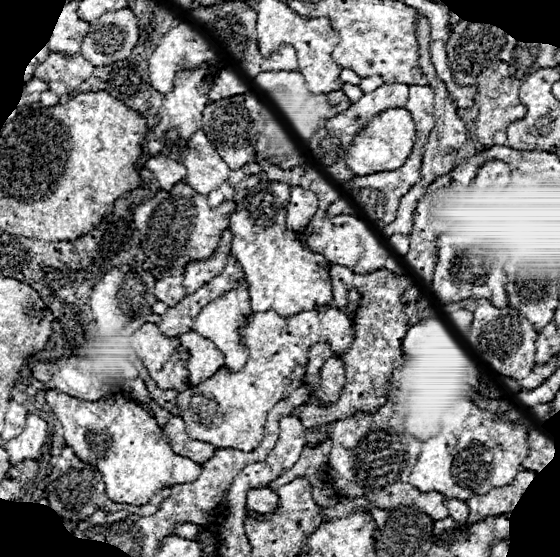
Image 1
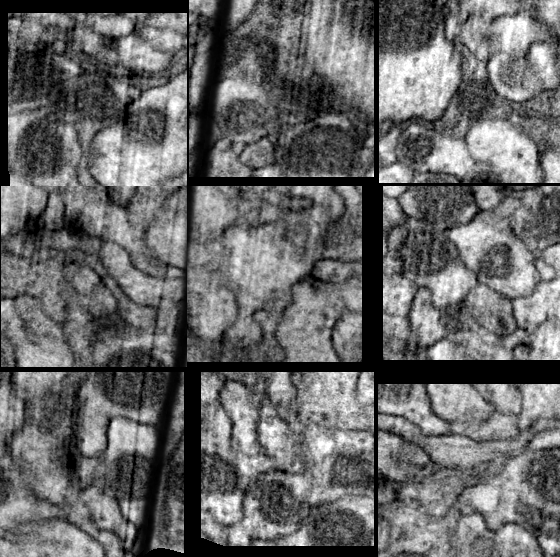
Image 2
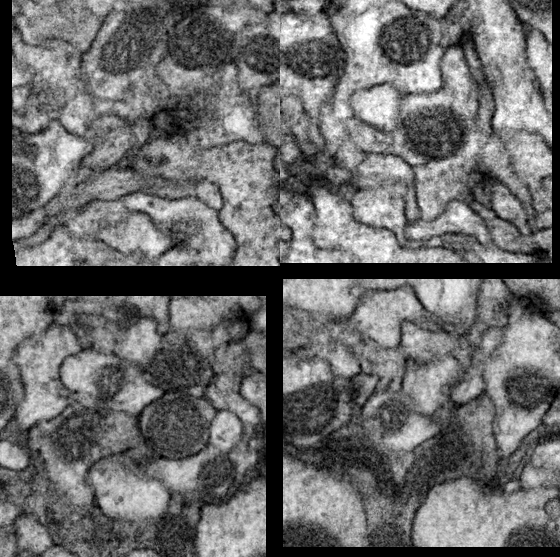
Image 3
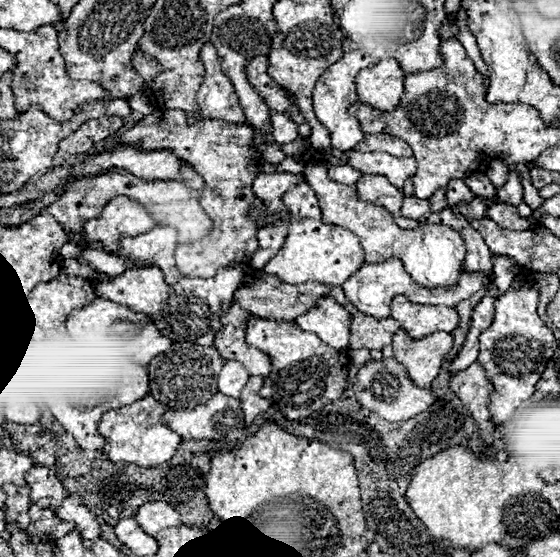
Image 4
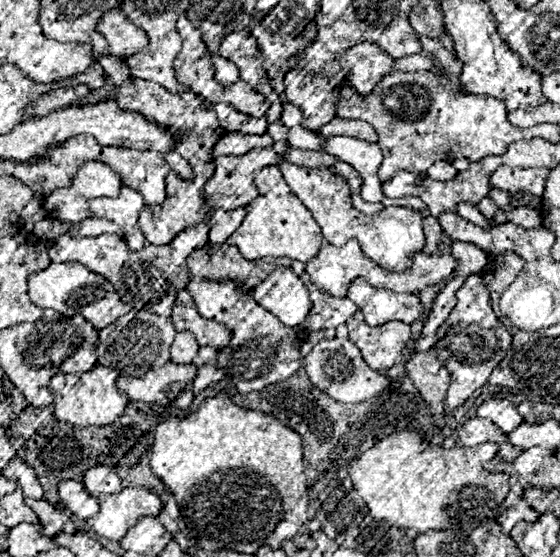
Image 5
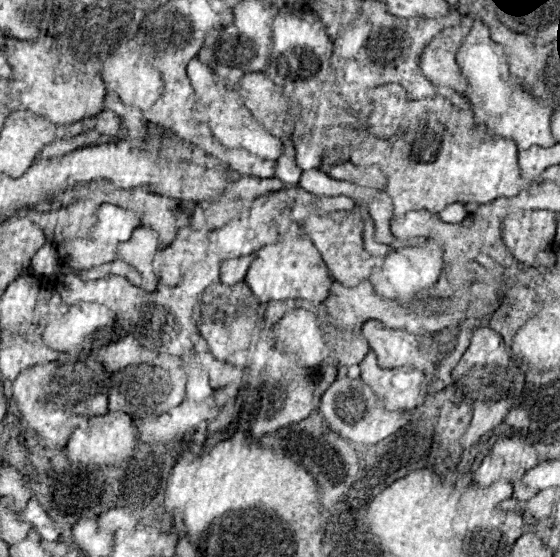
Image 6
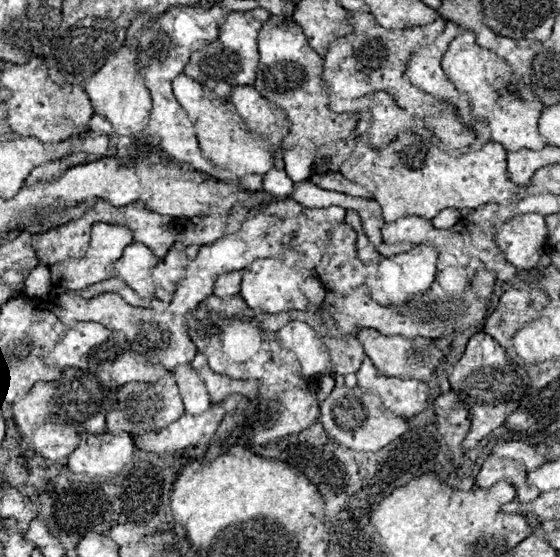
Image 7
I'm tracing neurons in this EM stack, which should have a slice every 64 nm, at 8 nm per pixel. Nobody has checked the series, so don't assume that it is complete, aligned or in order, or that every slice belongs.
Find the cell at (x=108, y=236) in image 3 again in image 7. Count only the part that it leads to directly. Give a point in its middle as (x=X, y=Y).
(x=109, y=239)

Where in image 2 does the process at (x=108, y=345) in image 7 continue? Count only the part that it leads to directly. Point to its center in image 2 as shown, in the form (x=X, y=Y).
(x=495, y=254)

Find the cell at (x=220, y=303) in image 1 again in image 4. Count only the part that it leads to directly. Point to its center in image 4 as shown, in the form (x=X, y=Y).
(x=373, y=288)

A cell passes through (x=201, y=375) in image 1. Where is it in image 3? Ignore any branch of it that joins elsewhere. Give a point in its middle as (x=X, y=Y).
(x=423, y=346)

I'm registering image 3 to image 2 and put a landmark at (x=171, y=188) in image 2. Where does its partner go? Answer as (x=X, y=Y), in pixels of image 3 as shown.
(x=477, y=325)

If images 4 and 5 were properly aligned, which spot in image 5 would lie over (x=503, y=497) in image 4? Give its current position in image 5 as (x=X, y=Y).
(x=444, y=488)

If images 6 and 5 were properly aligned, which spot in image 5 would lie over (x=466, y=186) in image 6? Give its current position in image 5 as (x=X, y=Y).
(x=455, y=144)

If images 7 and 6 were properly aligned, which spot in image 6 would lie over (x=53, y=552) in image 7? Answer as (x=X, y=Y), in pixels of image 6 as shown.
(x=50, y=531)

